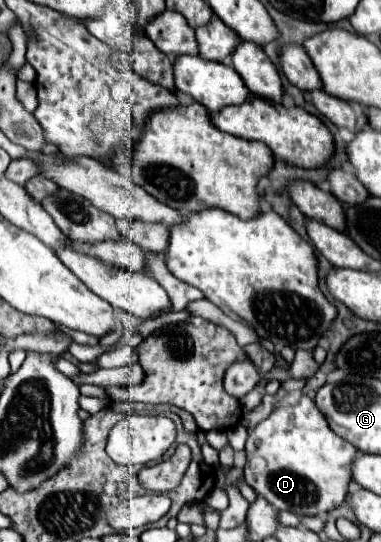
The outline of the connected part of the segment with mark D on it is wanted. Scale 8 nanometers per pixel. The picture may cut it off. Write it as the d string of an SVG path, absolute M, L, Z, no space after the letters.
M303 394L295 406L279 406L251 428L245 452L245 482L259 496L277 510L289 510L297 516L317 516L343 504L357 448L329 430L315 402Z

